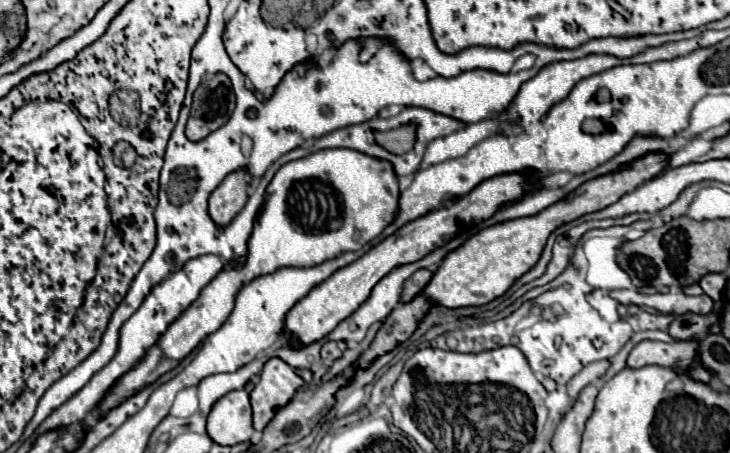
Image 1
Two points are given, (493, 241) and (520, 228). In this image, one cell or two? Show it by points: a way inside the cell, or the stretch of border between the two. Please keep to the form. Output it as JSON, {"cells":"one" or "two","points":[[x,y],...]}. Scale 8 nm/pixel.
{"cells":"one","points":[[504,232]]}

